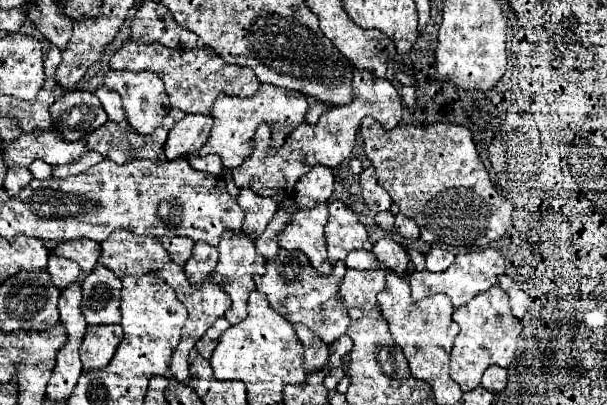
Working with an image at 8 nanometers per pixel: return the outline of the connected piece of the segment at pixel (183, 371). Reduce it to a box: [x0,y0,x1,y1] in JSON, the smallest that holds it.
[149,260,231,384]

